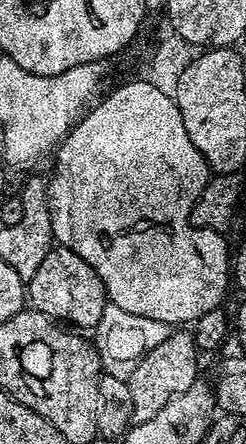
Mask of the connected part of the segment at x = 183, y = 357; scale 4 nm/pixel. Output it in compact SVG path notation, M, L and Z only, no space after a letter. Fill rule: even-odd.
M176 329L157 348L153 348L140 362L134 363L126 375L129 393L133 399L132 423L153 420L169 400L185 392L197 380L199 366L195 363L197 351L193 336L186 329Z

